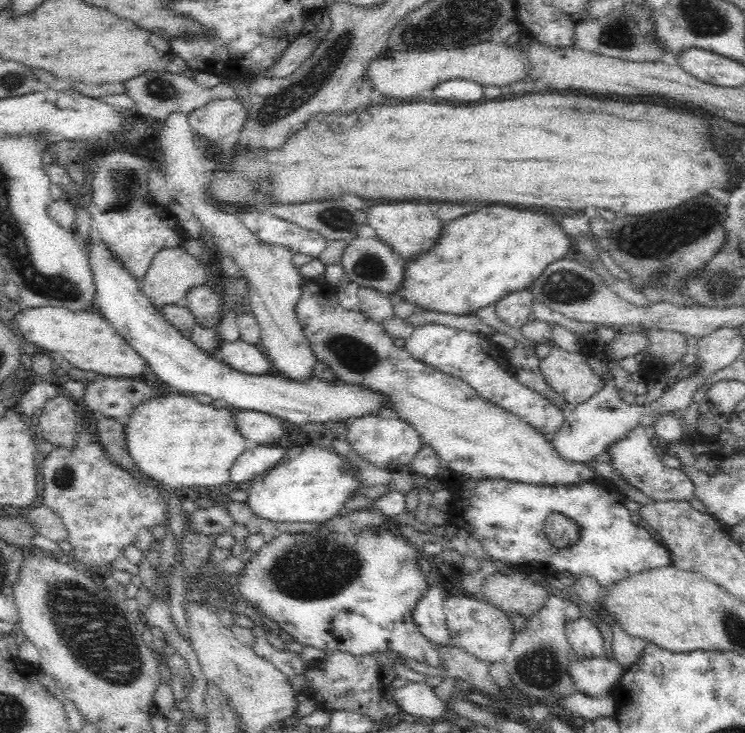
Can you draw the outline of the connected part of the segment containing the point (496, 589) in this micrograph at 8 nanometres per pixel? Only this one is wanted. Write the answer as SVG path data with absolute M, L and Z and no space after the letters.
M526 571L502 574L495 572L483 581L480 597L506 615L520 614L529 619L536 614L550 595L550 589L538 584Z

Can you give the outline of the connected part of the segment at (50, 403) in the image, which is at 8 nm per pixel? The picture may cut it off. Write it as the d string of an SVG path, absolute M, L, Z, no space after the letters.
M65 392L54 396L48 400L39 411L42 427L46 430L44 439L54 445L54 447L64 447L73 449L77 447L77 439L79 438L78 416L73 410L74 400Z

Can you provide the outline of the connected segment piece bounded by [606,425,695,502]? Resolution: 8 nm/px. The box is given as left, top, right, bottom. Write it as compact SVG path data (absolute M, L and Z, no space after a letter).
M636 425L622 440L606 446L610 465L616 475L625 480L628 485L638 489L653 502L689 501L694 496L693 480L680 468L670 468L661 462L659 447L653 439L650 428Z

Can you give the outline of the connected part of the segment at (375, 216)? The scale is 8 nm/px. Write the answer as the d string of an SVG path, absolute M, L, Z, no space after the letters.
M416 202L371 205L367 210L367 224L376 231L378 240L388 245L401 261L412 260L432 248L442 232L442 224L430 212L430 207Z

